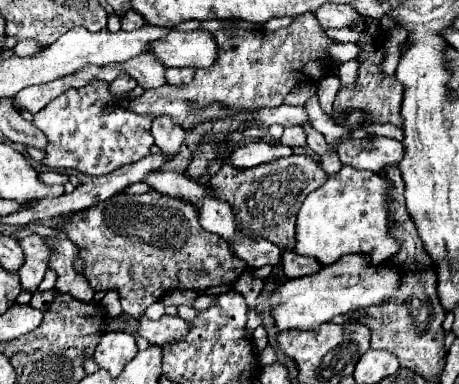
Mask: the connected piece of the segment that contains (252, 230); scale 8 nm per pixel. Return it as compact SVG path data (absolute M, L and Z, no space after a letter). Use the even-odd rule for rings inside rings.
M292 154L254 168L224 164L222 170L210 180L208 190L230 206L242 206L242 212L236 212L236 224L244 234L250 238L266 238L284 250L292 250L296 244L296 212L300 210L304 198L326 180L328 174L318 160L304 154Z

